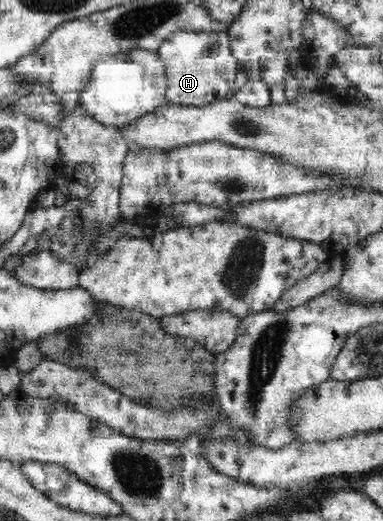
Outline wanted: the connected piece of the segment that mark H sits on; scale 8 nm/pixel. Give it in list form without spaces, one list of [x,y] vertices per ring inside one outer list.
[[[178,30],[161,44],[158,56],[165,65],[167,102],[177,105],[203,106],[225,100],[235,84],[237,59],[231,51],[229,33]]]

